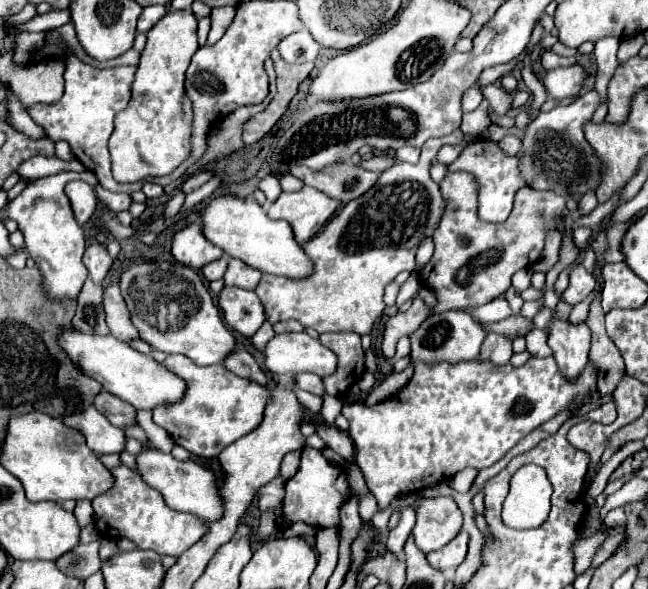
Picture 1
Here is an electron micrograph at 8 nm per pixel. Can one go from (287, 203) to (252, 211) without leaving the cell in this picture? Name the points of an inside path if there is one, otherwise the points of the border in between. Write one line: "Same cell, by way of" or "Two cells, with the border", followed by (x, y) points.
Two cells, with the border (266, 209), (270, 218), (289, 222), (294, 231), (296, 242), (302, 245)

